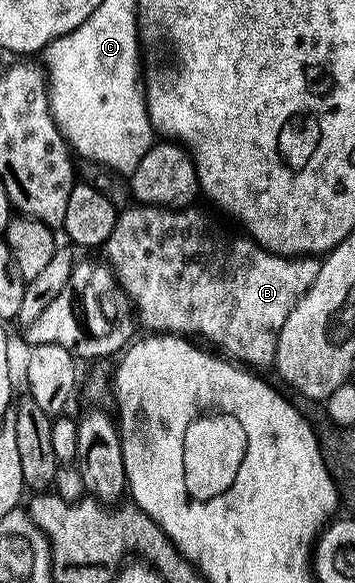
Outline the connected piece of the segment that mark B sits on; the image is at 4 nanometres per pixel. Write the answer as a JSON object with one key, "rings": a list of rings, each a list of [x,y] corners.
{"rings":[[[132,204],[116,216],[113,231],[101,247],[102,256],[106,264],[115,270],[119,288],[129,295],[142,328],[144,325],[152,334],[174,333],[188,339],[204,337],[220,345],[228,358],[244,366],[270,366],[275,360],[281,327],[285,327],[289,311],[293,311],[305,291],[313,287],[320,258],[271,253],[242,232],[222,229],[217,218],[195,208],[165,209],[161,205]]]}

